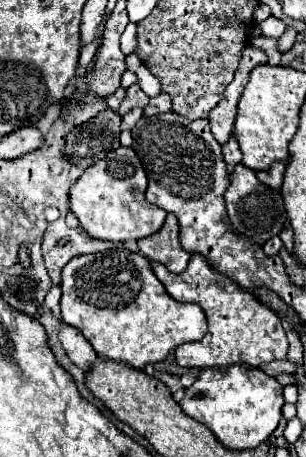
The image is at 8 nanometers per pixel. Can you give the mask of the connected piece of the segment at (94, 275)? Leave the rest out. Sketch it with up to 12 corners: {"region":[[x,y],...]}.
{"region":[[141,253],[77,255],[61,319],[111,361],[143,369],[207,319]]}

